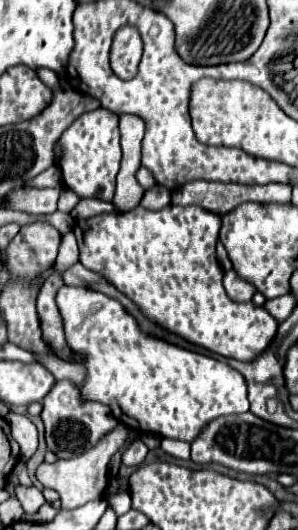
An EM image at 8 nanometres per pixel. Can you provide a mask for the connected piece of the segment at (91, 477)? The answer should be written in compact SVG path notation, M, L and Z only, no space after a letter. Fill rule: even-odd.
M118 424L112 432L108 432L94 448L90 448L88 452L68 458L68 460L56 460L54 464L46 464L42 462L36 470L36 478L42 486L52 488L60 494L60 502L62 502L62 510L72 510L72 508L80 508L90 500L100 500L104 498L104 492L108 488L108 464L112 460L112 456L124 446L126 438L128 438L130 430L124 424Z

